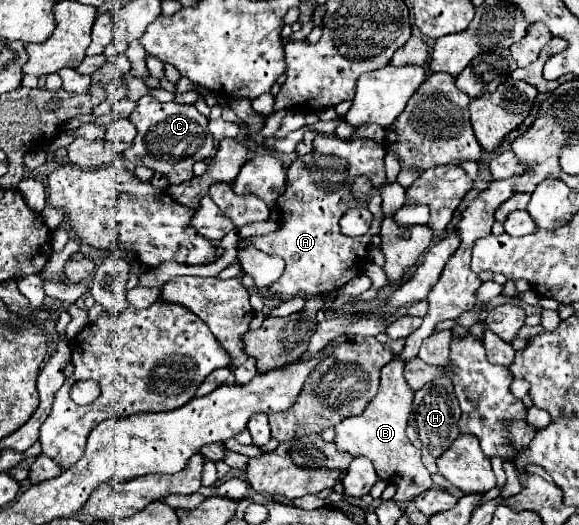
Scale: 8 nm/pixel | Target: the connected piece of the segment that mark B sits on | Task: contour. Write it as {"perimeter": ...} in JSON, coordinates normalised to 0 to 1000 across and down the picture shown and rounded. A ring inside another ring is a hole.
{"perimeter":[[[680,682],[674,693],[667,693],[660,705],[656,705],[656,743],[653,750],[639,762],[639,770],[632,773],[632,781],[622,789],[622,792],[601,792],[594,796],[584,811],[580,811],[580,850],[584,857],[591,861],[604,861],[608,869],[632,869],[646,891],[649,891],[649,903],[667,914],[667,918],[677,918],[687,926],[684,933],[684,945],[680,952],[712,952],[718,949],[722,941],[736,937],[743,926],[746,926],[746,910],[743,910],[743,899],[732,891],[729,876],[725,876],[725,857],[715,853],[701,830],[701,808],[705,808],[705,792],[708,792],[708,777],[712,777],[712,758],[715,758],[715,747],[708,743],[705,728],[698,724],[698,686],[691,682]]]}

